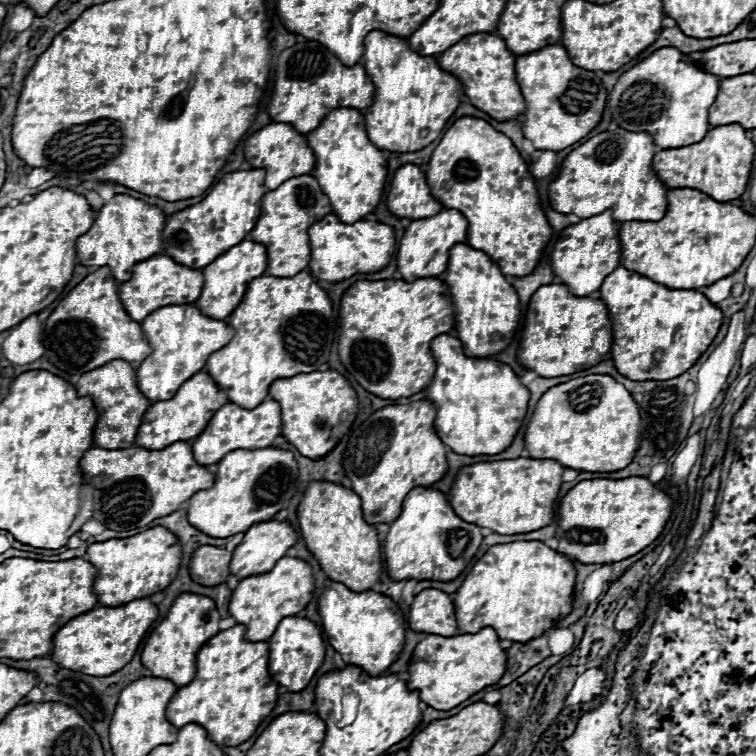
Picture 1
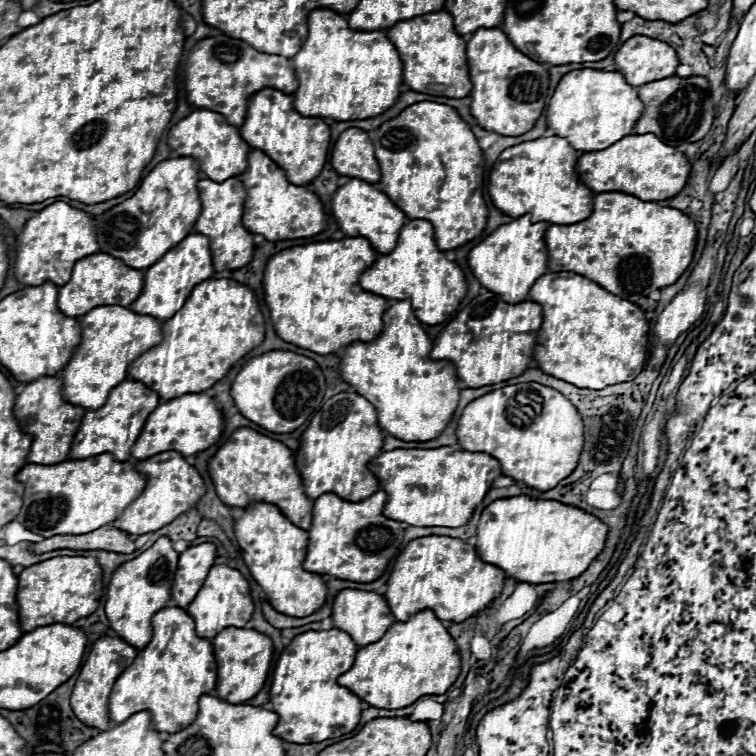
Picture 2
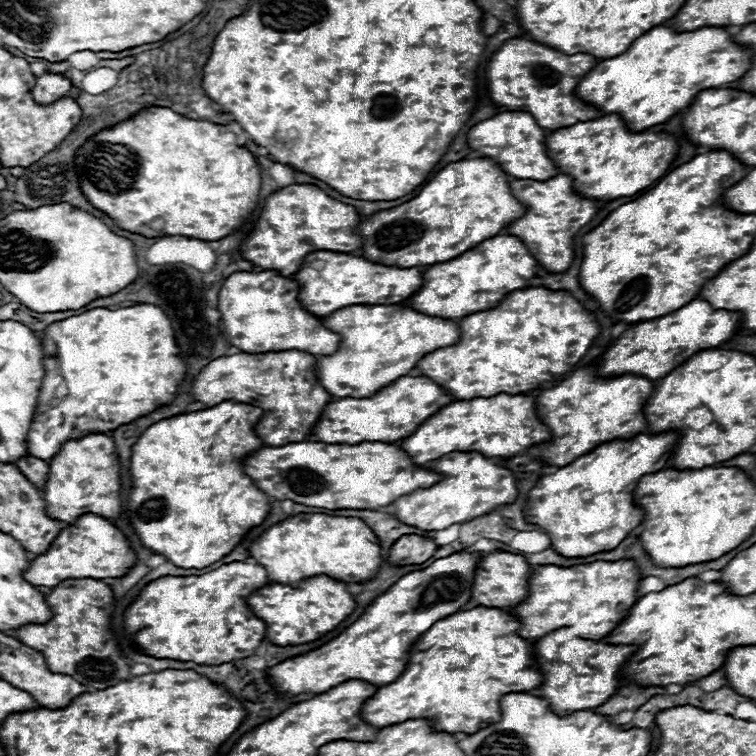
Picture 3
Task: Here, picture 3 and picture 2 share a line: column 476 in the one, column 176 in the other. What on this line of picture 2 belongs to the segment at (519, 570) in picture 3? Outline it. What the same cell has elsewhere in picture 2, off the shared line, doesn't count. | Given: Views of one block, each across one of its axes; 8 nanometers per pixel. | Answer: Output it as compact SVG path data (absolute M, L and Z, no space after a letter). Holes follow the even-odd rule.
M210 542L190 546L186 552L180 554L176 578L172 582L172 604L186 608L194 600L208 576L208 570L214 564L214 558L216 546Z

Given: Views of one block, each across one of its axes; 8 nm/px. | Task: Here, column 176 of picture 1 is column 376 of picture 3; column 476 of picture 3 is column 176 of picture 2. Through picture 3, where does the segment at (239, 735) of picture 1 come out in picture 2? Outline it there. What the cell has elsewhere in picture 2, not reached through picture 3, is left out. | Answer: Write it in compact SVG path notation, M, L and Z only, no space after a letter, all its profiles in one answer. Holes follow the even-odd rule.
M176 606L158 610L152 618L152 630L152 640L138 650L134 662L114 682L108 716L110 722L120 724L132 714L148 710L152 714L152 726L158 732L172 734L194 722L198 698L216 688L216 662L210 640L196 636L194 620L186 610Z

